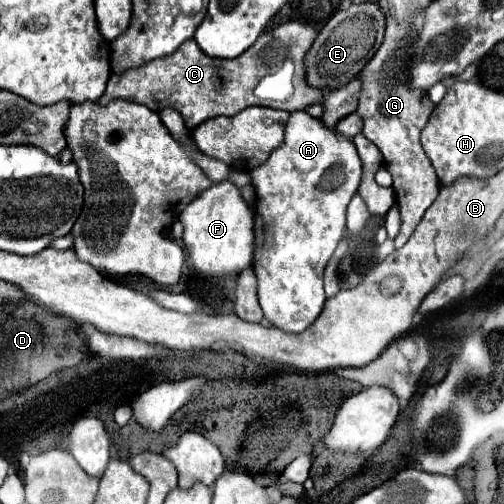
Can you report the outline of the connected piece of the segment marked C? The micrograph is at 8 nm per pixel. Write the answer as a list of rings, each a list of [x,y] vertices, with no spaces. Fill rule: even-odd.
[[[287,21],[281,23],[279,27],[263,33],[243,57],[237,57],[235,61],[215,61],[213,57],[207,57],[201,53],[199,45],[191,39],[183,43],[175,53],[167,57],[159,57],[157,61],[147,61],[147,65],[129,69],[125,73],[115,73],[111,75],[107,89],[103,97],[97,101],[101,105],[111,103],[113,99],[125,99],[125,101],[137,101],[141,105],[147,105],[153,111],[161,111],[165,107],[177,109],[183,119],[187,129],[195,129],[203,121],[219,115],[237,115],[239,111],[251,107],[251,105],[263,105],[263,107],[273,107],[273,109],[283,109],[283,111],[299,111],[305,109],[307,105],[313,105],[323,99],[325,91],[315,89],[307,83],[305,79],[305,55],[311,49],[315,37],[319,31],[303,21]],[[285,61],[293,61],[297,67],[297,85],[291,97],[283,103],[279,101],[267,101],[259,99],[253,95],[253,89],[257,83],[267,75],[275,73]],[[219,83],[219,87],[217,87]]]

